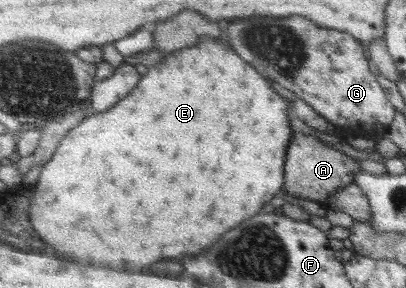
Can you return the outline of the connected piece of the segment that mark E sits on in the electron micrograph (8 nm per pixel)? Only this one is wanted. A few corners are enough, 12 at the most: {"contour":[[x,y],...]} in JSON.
{"contour":[[221,39],[70,129],[30,216],[79,265],[199,255],[283,183]]}

